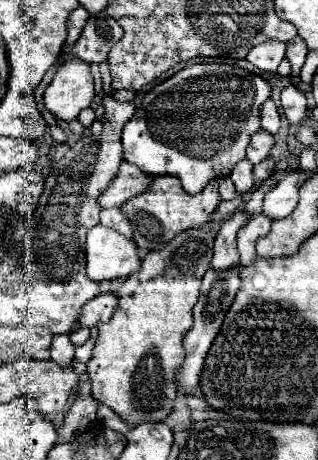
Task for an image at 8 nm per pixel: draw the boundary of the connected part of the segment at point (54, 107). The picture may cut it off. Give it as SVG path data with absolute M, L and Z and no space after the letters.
M65 61L59 65L53 81L45 89L43 101L45 107L59 119L69 121L79 115L81 109L89 107L95 91L93 91L93 75L91 65L85 61Z

